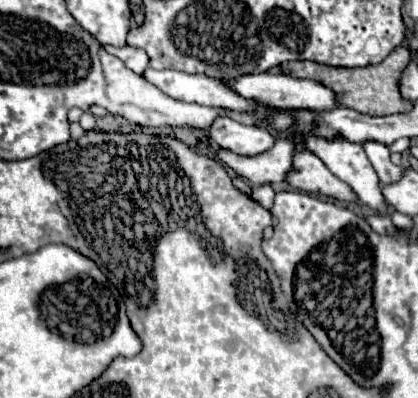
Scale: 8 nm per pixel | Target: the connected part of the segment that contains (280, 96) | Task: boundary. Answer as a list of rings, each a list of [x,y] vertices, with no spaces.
[[[249,74],[249,76],[237,76],[233,80],[223,78],[221,80],[227,88],[233,88],[239,96],[245,96],[247,100],[257,100],[265,106],[277,106],[277,108],[309,108],[309,110],[333,110],[337,106],[337,98],[333,90],[327,86],[315,82],[315,80],[299,80],[291,78],[287,74]]]

